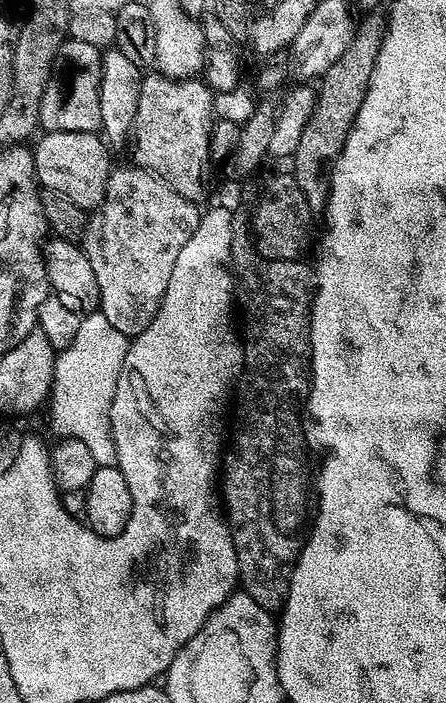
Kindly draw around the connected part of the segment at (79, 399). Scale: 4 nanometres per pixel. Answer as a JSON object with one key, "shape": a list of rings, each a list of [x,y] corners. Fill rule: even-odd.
{"shape":[[[90,312],[81,319],[78,334],[74,334],[74,342],[59,349],[53,366],[52,389],[47,408],[49,407],[48,420],[57,432],[55,435],[69,440],[81,440],[102,468],[113,467],[116,462],[116,447],[112,441],[108,415],[129,343],[129,337],[114,330],[114,326],[106,322],[101,312]]]}

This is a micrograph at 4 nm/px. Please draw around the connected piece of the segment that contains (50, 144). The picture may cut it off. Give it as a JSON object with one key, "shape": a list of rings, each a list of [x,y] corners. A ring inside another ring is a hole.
{"shape":[[[44,132],[35,141],[32,157],[41,189],[54,190],[85,210],[104,201],[106,182],[114,161],[107,143],[96,132]]]}

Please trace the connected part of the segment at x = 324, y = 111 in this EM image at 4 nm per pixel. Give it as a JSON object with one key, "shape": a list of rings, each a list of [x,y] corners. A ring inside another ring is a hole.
{"shape":[[[372,10],[367,14],[369,16],[364,21],[361,19],[357,23],[354,38],[350,46],[346,46],[346,54],[342,54],[342,58],[338,58],[338,62],[334,62],[334,66],[330,66],[330,70],[319,77],[320,88],[316,92],[314,114],[310,114],[310,122],[306,122],[306,130],[302,130],[302,139],[298,142],[298,150],[290,158],[290,172],[296,176],[298,186],[309,202],[325,199],[326,169],[344,149],[348,131],[352,129],[354,118],[362,106],[362,98],[366,98],[378,50],[384,44],[385,13]]]}

